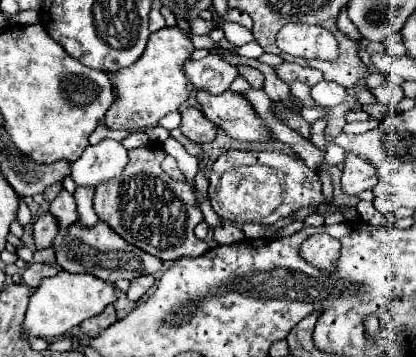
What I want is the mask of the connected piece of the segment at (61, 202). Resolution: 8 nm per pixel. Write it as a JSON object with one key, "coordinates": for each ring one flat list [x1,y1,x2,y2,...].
{"coordinates":[[65,189,59,191,59,195,51,201,49,211,55,215,55,219,59,221,59,227,61,227,61,229,69,227,71,223,75,223,75,221,79,219,77,207,75,207,75,199,73,199,73,195,67,193]]}

